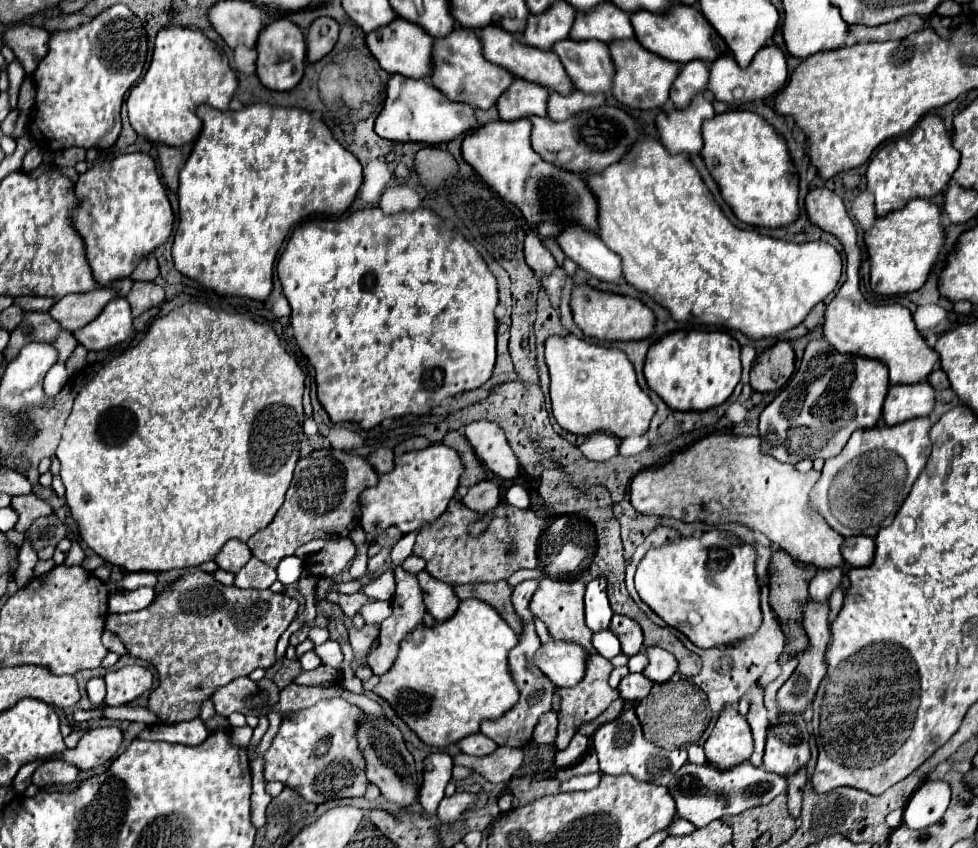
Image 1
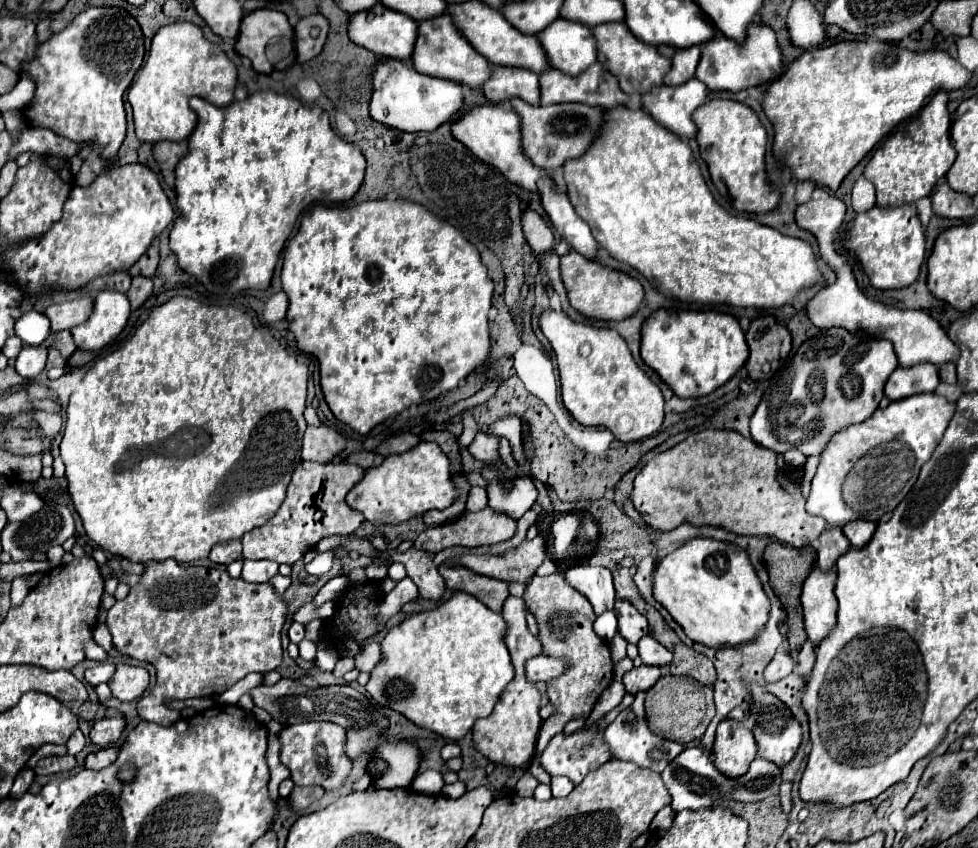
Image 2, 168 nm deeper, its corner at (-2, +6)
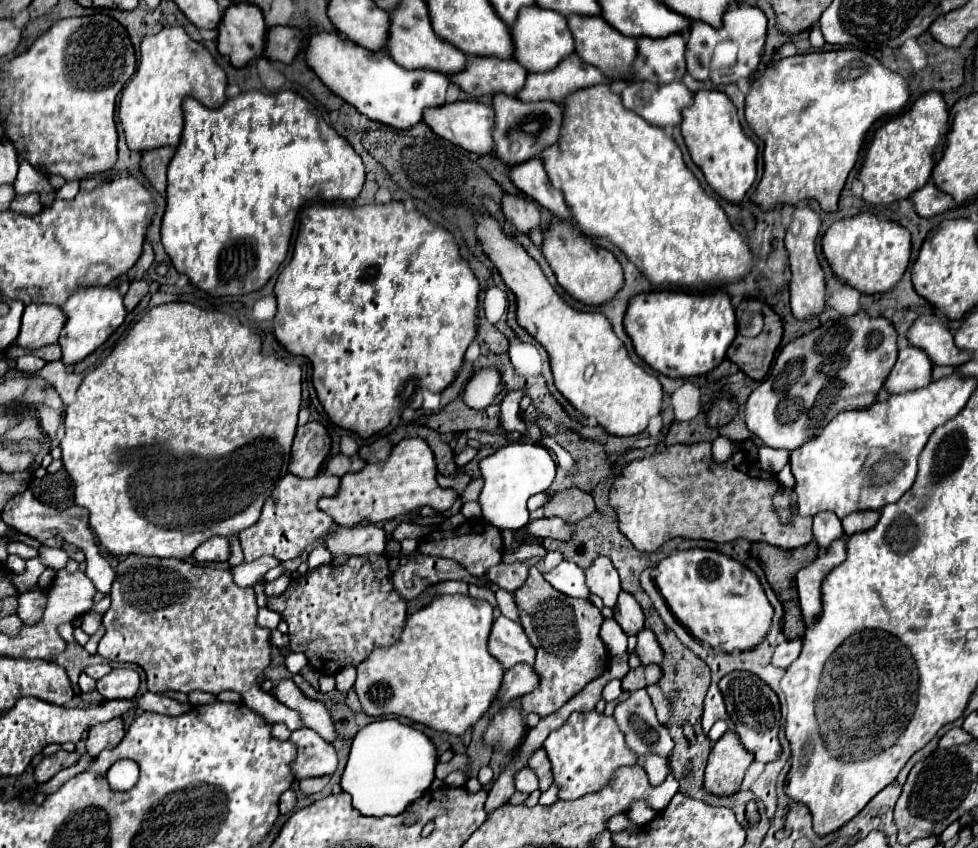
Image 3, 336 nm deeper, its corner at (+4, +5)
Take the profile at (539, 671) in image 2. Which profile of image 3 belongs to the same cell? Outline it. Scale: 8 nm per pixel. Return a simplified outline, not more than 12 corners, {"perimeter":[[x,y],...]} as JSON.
{"perimeter":[[533,666],[505,670],[497,700],[509,704],[539,684]]}

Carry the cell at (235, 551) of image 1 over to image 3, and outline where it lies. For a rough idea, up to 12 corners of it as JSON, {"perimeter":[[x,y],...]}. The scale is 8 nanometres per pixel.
{"perimeter":[[209,538],[193,552],[197,562],[225,562],[227,538]]}

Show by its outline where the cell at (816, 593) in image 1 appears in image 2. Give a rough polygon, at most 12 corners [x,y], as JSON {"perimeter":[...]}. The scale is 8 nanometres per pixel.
{"perimeter":[[839,527],[819,537],[817,567],[831,571],[851,549]]}

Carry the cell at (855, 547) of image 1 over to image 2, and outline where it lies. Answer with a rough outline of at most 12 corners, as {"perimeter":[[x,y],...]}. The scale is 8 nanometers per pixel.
{"perimeter":[[851,521],[843,533],[855,549],[871,541],[873,521]]}

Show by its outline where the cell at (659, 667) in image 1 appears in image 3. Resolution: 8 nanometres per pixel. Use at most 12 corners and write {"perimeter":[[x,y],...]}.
{"perimeter":[[639,630],[635,654],[641,664],[661,664],[653,630]]}

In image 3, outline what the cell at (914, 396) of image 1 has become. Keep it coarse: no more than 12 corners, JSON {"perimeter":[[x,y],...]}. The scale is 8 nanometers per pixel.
{"perimeter":[[899,350],[887,376],[889,394],[925,388],[931,368],[925,350]]}

